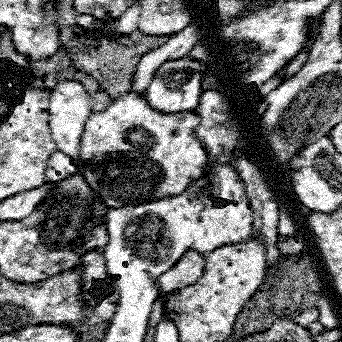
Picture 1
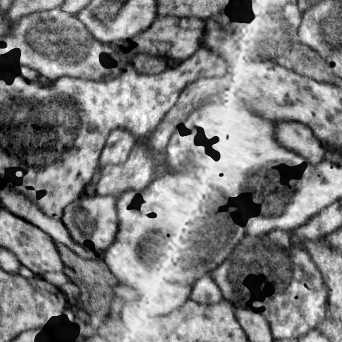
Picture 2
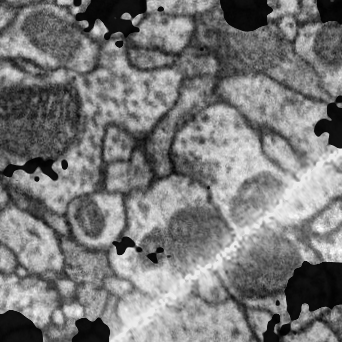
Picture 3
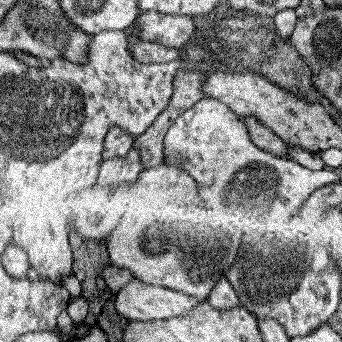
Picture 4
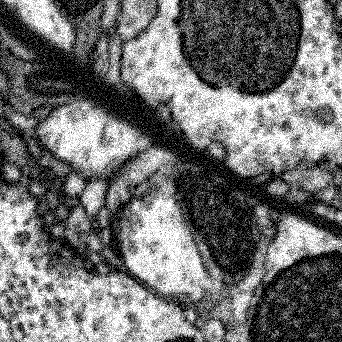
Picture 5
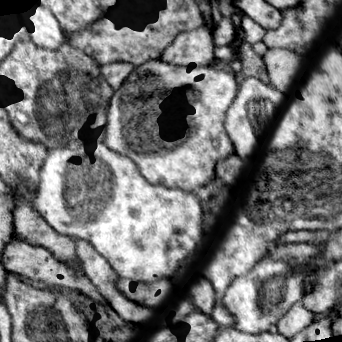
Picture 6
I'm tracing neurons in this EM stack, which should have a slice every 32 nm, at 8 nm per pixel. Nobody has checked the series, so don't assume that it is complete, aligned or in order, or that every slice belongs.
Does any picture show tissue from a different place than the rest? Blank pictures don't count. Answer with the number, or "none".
5

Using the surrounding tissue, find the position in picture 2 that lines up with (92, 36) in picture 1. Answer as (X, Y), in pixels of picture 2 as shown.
(79, 306)

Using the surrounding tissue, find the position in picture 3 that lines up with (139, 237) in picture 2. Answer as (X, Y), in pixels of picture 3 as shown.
(146, 234)

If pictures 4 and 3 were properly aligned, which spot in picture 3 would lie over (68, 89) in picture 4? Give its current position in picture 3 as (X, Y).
(68, 92)

